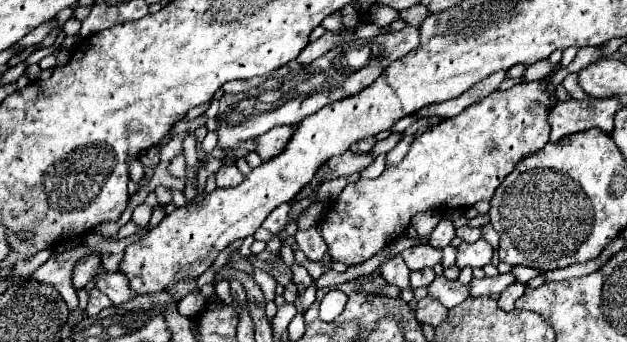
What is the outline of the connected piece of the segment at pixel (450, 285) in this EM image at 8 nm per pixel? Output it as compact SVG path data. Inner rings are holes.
M436 276L434 282L428 286L428 294L442 306L452 308L468 298L468 286L462 286L458 280L446 280L444 276Z

